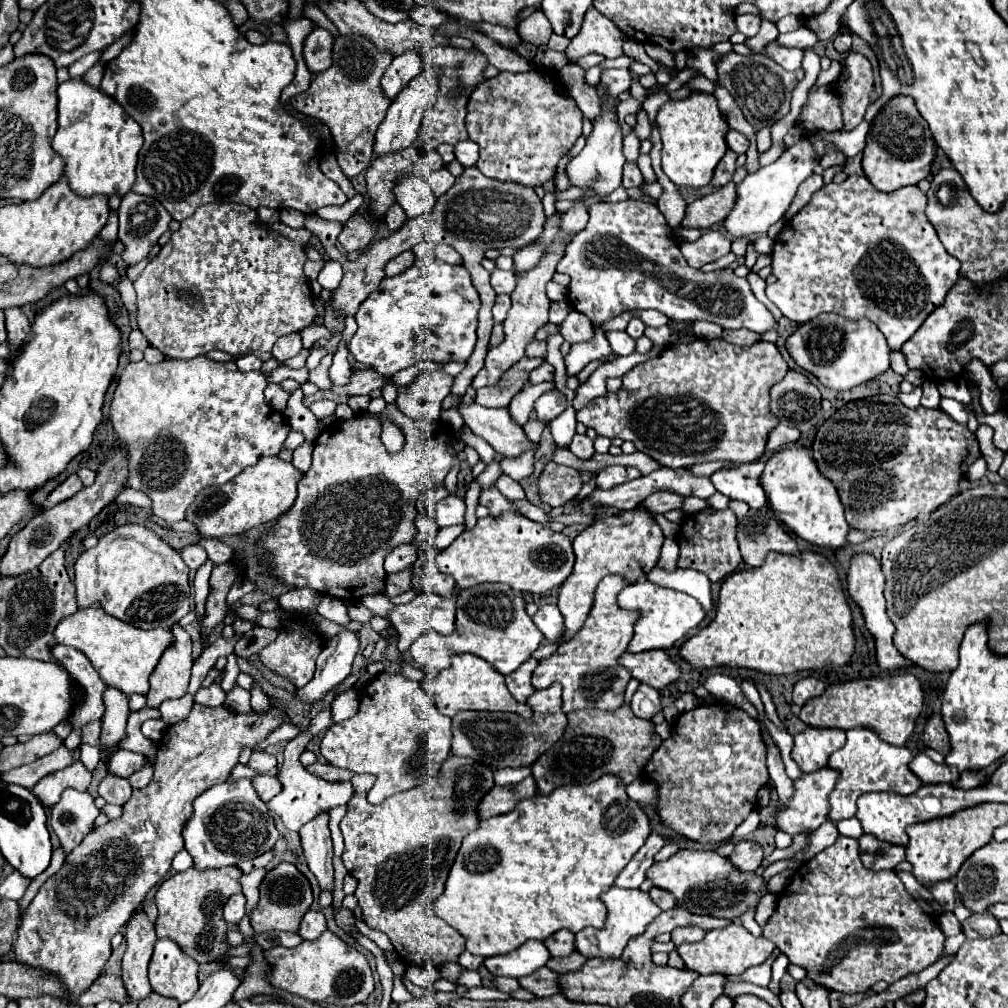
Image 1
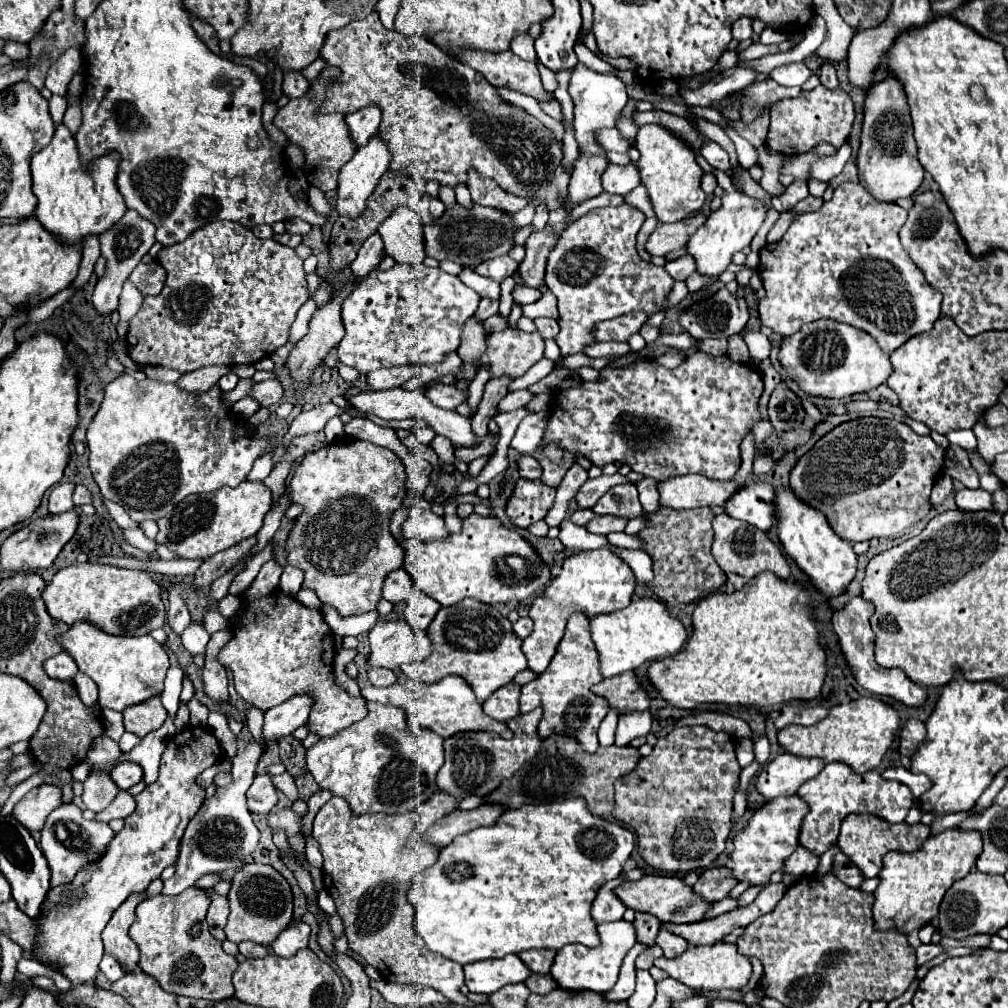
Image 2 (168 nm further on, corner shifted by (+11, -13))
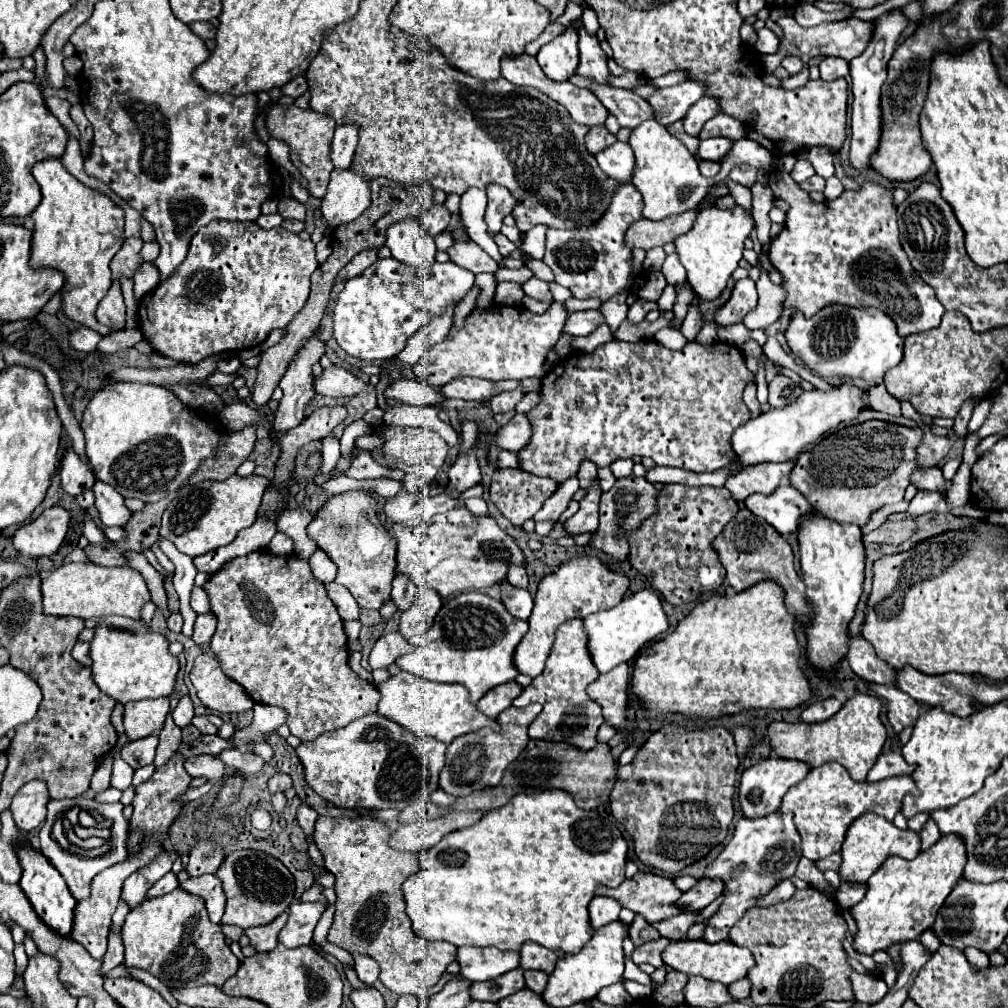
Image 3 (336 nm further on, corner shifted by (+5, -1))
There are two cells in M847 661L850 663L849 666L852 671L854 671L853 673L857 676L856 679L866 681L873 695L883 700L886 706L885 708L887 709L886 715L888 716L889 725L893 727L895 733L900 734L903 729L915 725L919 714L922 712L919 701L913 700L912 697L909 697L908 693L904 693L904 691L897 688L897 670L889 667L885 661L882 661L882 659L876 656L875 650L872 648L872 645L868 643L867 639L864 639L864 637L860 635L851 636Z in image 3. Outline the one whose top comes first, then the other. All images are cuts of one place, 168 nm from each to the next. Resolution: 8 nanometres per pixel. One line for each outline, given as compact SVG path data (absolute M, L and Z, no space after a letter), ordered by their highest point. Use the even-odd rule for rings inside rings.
M851 636L847 661L857 676L856 679L863 679L868 684L896 686L897 670L879 659L872 645L864 637Z
M870 683L868 688L873 695L885 703L888 722L895 733L900 734L903 729L915 725L922 712L919 701L913 700L908 693L904 693L897 686L890 687Z

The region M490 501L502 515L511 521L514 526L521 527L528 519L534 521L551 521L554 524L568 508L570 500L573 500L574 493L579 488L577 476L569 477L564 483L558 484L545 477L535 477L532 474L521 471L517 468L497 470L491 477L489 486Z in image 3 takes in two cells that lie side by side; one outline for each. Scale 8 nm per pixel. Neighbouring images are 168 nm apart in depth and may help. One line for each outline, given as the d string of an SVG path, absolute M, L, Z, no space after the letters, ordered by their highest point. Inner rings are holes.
M517 468L497 470L491 477L490 501L514 526L521 527L558 489L549 478L535 477Z
M577 476L569 477L564 483L558 484L558 489L549 497L534 516L534 521L551 521L554 524L568 508L570 500L573 500L574 493L579 488Z

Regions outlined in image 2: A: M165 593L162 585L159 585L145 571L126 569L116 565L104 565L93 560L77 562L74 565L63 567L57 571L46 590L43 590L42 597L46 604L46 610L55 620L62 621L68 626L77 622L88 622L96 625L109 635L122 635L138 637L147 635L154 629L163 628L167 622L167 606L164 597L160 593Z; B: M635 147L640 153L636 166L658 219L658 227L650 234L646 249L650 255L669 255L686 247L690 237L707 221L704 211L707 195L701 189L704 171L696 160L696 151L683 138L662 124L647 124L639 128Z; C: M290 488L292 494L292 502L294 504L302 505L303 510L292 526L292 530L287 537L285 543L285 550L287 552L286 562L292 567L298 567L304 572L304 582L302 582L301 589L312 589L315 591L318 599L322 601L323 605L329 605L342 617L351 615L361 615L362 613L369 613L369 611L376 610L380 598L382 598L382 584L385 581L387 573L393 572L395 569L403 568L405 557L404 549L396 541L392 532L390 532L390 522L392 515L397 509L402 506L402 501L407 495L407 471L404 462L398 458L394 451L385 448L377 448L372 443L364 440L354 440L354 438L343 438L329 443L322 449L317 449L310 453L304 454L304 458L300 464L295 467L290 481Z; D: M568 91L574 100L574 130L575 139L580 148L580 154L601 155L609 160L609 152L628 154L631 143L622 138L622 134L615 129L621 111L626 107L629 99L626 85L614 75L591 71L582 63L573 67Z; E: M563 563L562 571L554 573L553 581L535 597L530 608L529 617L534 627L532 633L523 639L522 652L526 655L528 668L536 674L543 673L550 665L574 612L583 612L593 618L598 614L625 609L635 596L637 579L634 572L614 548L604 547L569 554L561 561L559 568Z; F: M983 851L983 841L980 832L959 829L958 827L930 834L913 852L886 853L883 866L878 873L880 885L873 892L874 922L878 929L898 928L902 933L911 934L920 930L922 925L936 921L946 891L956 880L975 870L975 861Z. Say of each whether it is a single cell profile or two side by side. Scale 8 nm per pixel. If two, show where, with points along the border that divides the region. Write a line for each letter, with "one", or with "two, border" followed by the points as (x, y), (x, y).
A: one
B: two, border (703, 211), (695, 212), (673, 223), (660, 223)
C: one
D: two, border (614, 128), (607, 127), (599, 134), (598, 142), (608, 152)
E: one
F: one

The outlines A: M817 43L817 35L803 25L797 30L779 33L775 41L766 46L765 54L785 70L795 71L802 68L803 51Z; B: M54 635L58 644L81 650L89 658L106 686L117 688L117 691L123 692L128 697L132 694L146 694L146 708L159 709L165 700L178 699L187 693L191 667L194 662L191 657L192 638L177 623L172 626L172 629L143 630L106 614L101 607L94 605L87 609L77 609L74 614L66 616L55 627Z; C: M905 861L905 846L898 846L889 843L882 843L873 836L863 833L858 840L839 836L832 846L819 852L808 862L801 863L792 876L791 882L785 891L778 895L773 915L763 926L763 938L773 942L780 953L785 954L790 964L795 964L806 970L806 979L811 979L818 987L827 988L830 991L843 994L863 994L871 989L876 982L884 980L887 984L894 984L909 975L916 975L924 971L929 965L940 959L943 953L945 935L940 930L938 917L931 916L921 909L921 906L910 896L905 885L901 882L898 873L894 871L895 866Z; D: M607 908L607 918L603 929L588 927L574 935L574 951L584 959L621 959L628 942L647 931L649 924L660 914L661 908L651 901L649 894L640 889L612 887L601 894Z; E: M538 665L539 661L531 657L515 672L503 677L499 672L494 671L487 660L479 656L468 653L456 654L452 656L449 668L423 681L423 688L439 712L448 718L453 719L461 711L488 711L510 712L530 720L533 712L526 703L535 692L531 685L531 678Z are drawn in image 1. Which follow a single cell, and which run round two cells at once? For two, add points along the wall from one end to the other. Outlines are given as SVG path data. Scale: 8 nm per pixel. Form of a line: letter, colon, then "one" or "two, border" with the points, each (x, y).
A: two, border (773, 42), (779, 46), (798, 47), (803, 50)
B: two, border (172, 629), (174, 635), (172, 644), (160, 656), (149, 675), (149, 686), (146, 693)
C: two, border (858, 840), (858, 856), (864, 867), (874, 870), (893, 869)
D: one
E: two, border (505, 677), (504, 684), (509, 694), (518, 702), (525, 703)

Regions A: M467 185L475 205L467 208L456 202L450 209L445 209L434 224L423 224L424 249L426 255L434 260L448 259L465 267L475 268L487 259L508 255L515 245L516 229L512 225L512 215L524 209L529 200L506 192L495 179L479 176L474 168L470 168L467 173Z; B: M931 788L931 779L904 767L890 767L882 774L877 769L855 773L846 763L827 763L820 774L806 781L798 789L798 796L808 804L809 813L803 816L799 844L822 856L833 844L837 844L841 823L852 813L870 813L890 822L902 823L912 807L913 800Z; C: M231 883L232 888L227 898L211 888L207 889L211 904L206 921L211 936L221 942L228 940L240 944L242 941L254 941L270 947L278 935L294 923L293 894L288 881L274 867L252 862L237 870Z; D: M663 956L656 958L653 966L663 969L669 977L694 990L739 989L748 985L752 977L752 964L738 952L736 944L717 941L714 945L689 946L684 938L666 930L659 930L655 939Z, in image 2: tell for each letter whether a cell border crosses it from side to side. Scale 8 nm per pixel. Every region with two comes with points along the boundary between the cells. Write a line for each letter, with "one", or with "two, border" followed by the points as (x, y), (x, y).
A: two, border (475, 204), (486, 204), (513, 213)
B: two, border (880, 775), (884, 778), (898, 780), (903, 783), (915, 797)
C: two, border (227, 898), (229, 914), (223, 928), (227, 939)
D: two, border (689, 946), (673, 958), (662, 956)

